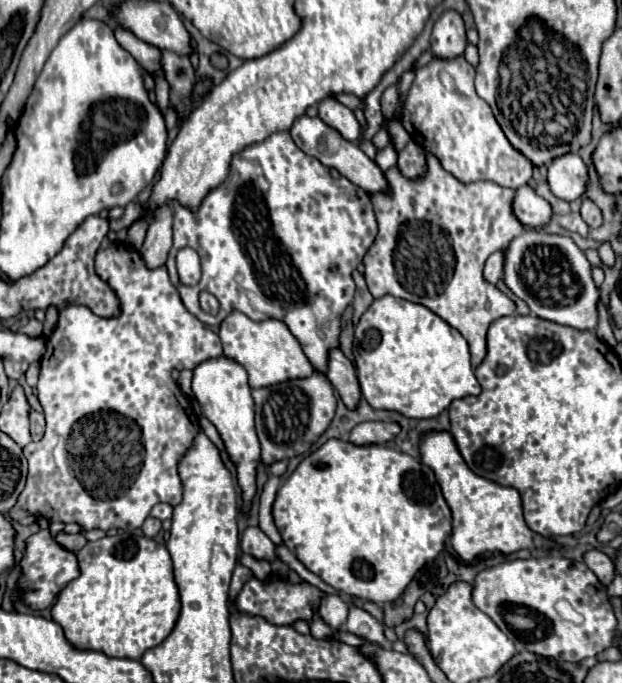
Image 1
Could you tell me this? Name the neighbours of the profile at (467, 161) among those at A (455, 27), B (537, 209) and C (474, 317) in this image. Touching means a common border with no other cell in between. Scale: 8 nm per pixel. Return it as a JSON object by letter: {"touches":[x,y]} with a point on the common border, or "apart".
{"A":{"touches":[449,57]},"B":{"touches":[523,184]},"C":{"touches":[466,182]}}

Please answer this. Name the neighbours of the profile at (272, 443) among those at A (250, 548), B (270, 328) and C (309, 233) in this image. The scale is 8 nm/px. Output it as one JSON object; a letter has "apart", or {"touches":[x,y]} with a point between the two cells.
{"A":"apart","B":{"touches":[283,382]},"C":{"touches":[320,372]}}

